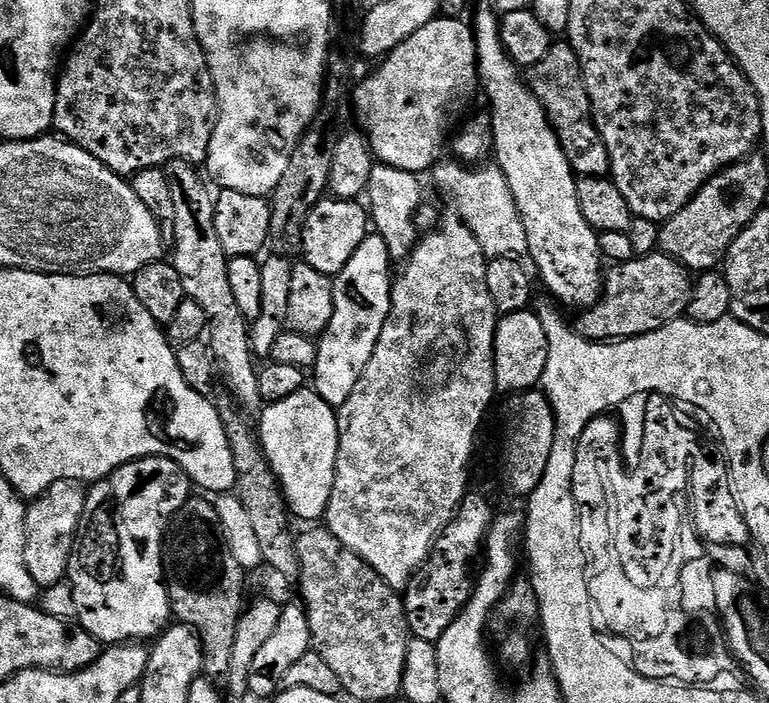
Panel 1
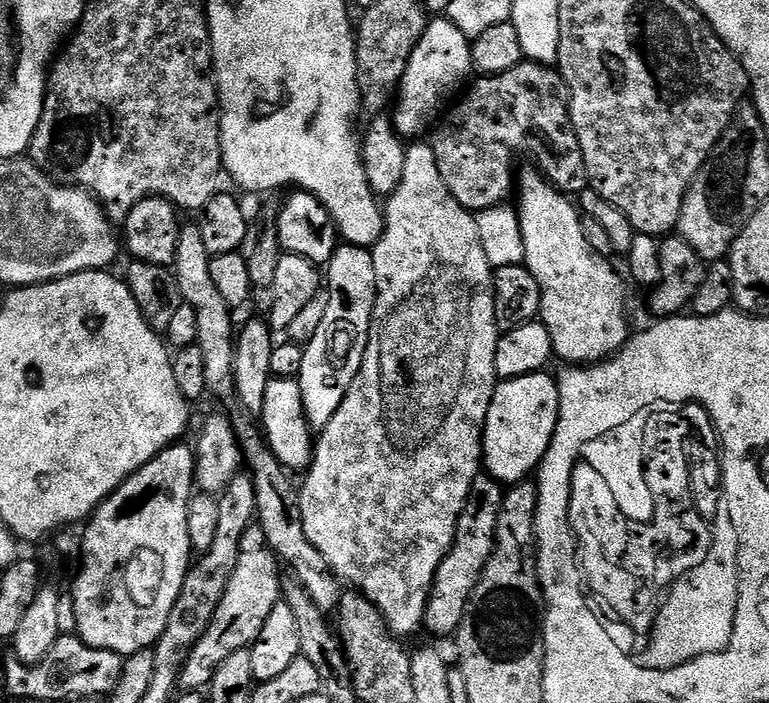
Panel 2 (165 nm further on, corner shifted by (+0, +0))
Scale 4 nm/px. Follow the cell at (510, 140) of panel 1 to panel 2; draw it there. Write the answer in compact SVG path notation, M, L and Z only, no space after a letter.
M528 166L521 176L519 173L518 196L519 192L518 215L524 239L522 260L530 270L530 274L534 274L540 287L542 302L540 303L539 319L550 334L555 359L557 361L565 360L563 363L568 366L587 366L598 364L602 360L609 360L624 347L624 343L630 338L628 316L624 313L625 277L623 275L620 277L607 264L608 260L603 255L596 253L588 244L583 230L582 216L577 205L573 201L571 204L568 201L571 199L565 193L559 192L557 188L544 180L533 167Z

